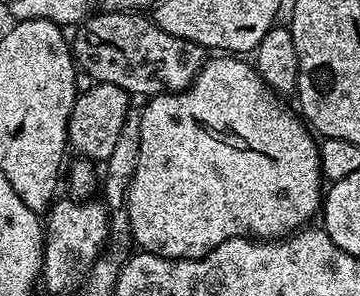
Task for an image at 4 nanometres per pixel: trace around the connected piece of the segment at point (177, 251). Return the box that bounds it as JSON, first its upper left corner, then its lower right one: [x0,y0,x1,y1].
[127,54,325,260]

